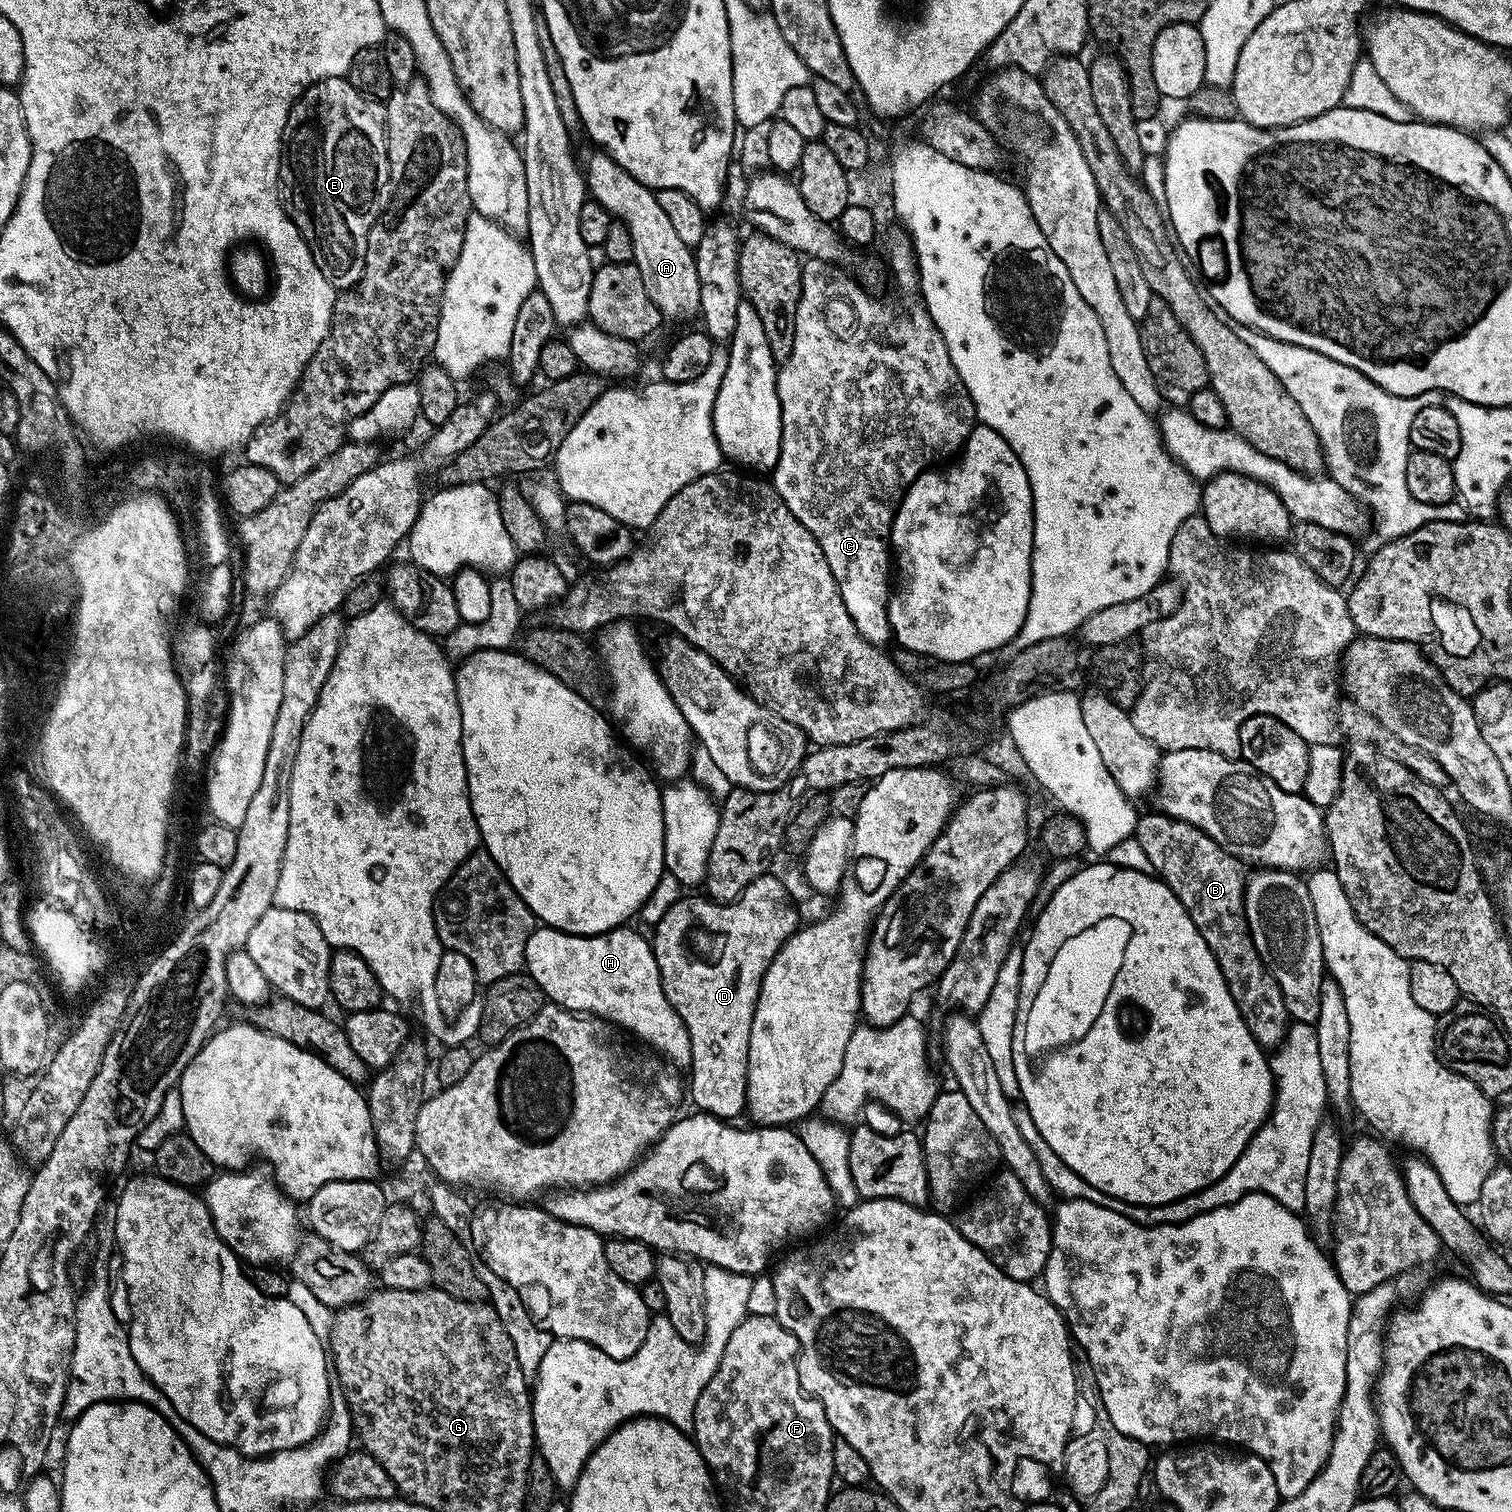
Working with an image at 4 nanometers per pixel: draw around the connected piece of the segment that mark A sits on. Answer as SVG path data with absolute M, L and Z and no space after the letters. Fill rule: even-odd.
M603 150L596 153L586 164L586 188L591 199L596 200L609 212L610 216L628 226L632 243L632 260L646 282L646 294L658 306L661 317L672 320L696 320L700 316L698 273L695 270L693 249L678 238L674 225L658 206L658 198L653 189L639 184L622 166L613 162Z

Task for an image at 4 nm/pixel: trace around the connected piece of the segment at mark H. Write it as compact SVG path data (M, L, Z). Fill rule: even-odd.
M621 926L600 936L575 936L569 932L559 932L557 928L537 927L526 942L524 968L528 975L534 978L534 982L538 982L538 986L551 1003L565 1008L568 1012L607 1020L609 1024L625 1033L633 1032L641 1040L641 1045L649 1044L644 1046L663 1057L671 1067L677 1070L687 1069L692 1063L690 1034L682 1018L678 1018L674 1006L670 1006L666 998L651 943L630 929L631 927Z

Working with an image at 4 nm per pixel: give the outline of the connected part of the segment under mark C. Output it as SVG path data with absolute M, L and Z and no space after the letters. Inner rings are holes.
M900 234L896 240L896 253L892 256L892 272L896 275L896 284L900 292L908 296L904 300L904 312L895 312L888 304L880 300L871 300L869 293L862 287L859 279L847 276L843 267L831 264L825 260L805 259L800 273L800 301L794 318L794 346L790 354L779 365L776 374L778 386L778 402L782 410L782 442L780 457L774 471L771 473L771 483L775 484L776 492L784 499L786 506L794 514L810 534L822 546L822 554L826 554L826 562L836 579L842 602L854 618L854 626L871 644L887 645L887 640L893 639L892 626L888 617L888 598L890 595L890 537L892 534L892 519L896 509L900 507L900 499L904 497L908 487L920 477L921 472L937 462L947 461L955 457L963 449L972 433L976 411L974 402L962 382L958 378L958 370L954 370L954 362L950 362L950 354L946 350L946 342L942 334L934 326L928 309L922 303L920 291L920 272L916 269L916 252L912 249L912 241L907 235Z

